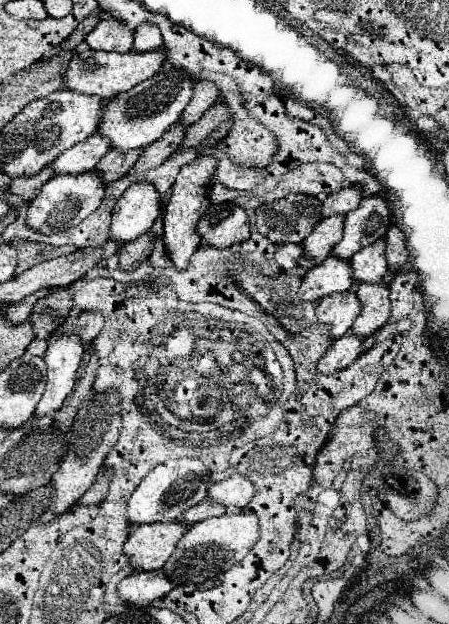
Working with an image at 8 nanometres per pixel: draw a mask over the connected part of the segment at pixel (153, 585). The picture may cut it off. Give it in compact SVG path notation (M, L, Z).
M138 570L136 574L130 574L118 584L120 598L128 602L130 606L146 606L152 604L156 598L164 598L174 584L158 570L152 572L142 572Z

